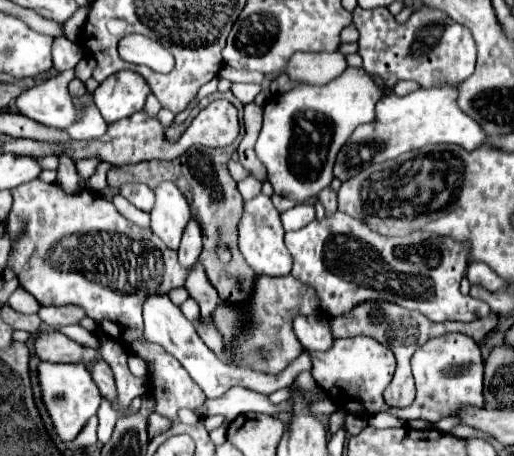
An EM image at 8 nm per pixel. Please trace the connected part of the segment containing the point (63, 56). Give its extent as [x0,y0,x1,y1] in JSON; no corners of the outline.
[53,36,83,72]

